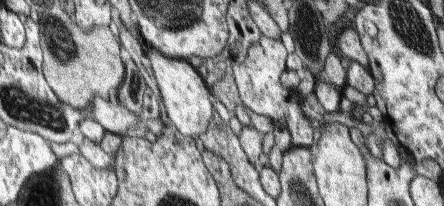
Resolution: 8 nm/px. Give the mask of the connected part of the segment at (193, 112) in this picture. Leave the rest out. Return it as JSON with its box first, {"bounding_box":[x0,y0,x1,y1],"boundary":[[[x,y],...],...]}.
{"bounding_box":[145,45,214,137],"boundary":[[[146,45],[145,55],[150,59],[156,85],[162,99],[164,99],[164,107],[166,107],[169,122],[174,124],[178,131],[184,135],[194,137],[194,135],[206,132],[214,111],[212,111],[212,103],[208,99],[208,89],[202,81],[202,77],[196,73],[196,69],[190,65],[190,61],[178,61],[178,59],[170,56],[164,57],[161,51]]]}

